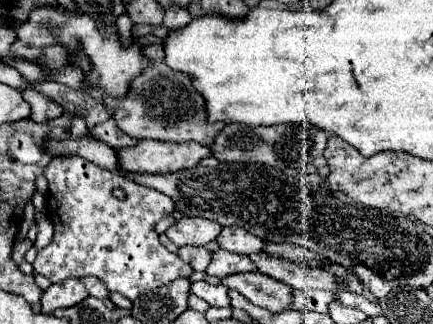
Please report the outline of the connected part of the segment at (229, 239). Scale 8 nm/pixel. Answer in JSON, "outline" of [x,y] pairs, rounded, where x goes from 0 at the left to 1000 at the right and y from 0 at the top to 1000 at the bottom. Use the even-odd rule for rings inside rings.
{"outline":[[[533,698],[533,704],[515,704],[506,735],[497,735],[506,747],[506,759],[524,778],[543,778],[543,784],[561,784],[561,790],[575,790],[584,778],[598,778],[607,765],[607,741],[575,722],[570,710],[561,704],[547,704],[547,698]]]}

